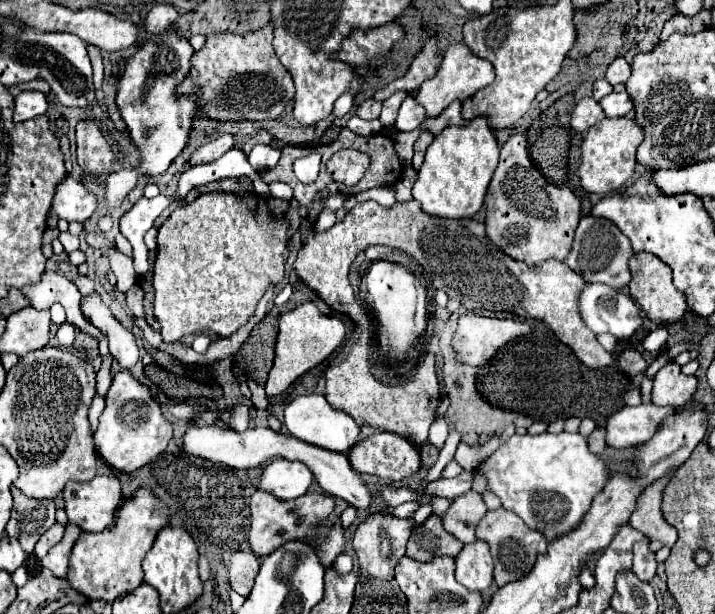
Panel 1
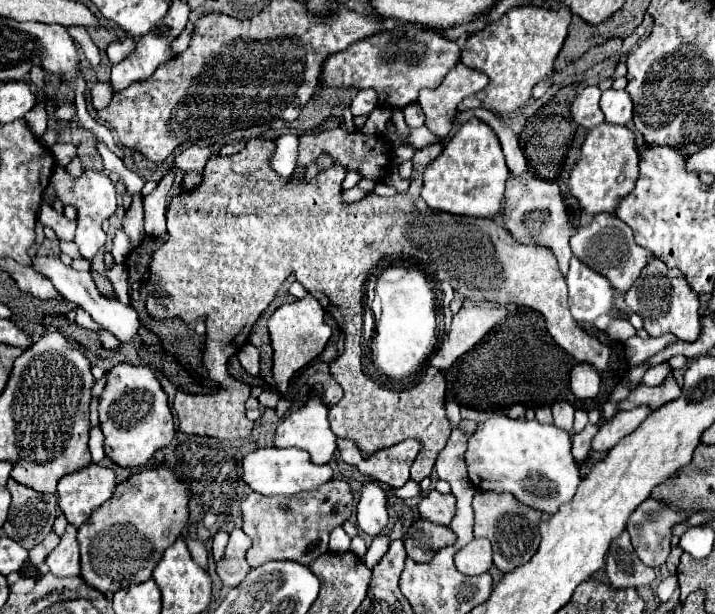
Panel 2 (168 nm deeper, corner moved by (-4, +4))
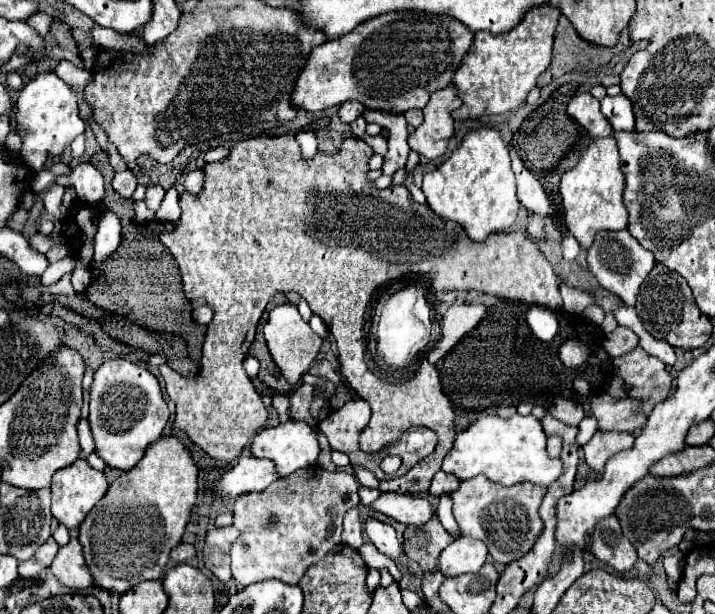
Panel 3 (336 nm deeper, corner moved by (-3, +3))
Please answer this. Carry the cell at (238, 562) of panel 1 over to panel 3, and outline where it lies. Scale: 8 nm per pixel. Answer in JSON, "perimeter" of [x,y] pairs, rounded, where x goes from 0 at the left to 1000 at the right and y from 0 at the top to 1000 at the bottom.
{"perimeter":[[[294,855],[291,871],[288,871],[288,888],[285,888],[285,920],[310,946],[319,950],[324,946],[324,927],[322,927],[322,891],[333,878],[333,862],[330,858],[313,858],[313,862],[299,862]]]}

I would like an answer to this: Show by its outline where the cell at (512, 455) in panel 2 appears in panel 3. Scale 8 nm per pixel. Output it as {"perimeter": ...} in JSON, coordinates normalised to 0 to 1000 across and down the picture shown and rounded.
{"perimeter":[[[677,676],[657,689],[657,695],[638,708],[638,718],[621,744],[618,767],[638,774],[643,783],[666,774],[680,774],[688,787],[719,790],[741,783],[747,790],[772,790],[786,770],[786,751],[769,748],[764,735],[764,705],[758,689],[744,676],[719,676],[702,682],[697,676]]]}

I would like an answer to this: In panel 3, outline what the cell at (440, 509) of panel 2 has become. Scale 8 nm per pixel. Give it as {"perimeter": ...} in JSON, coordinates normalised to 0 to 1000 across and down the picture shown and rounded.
{"perimeter":[[[537,803],[517,826],[565,855],[593,855],[607,839],[604,819],[596,809],[579,809],[579,806],[571,809],[559,803]]]}

